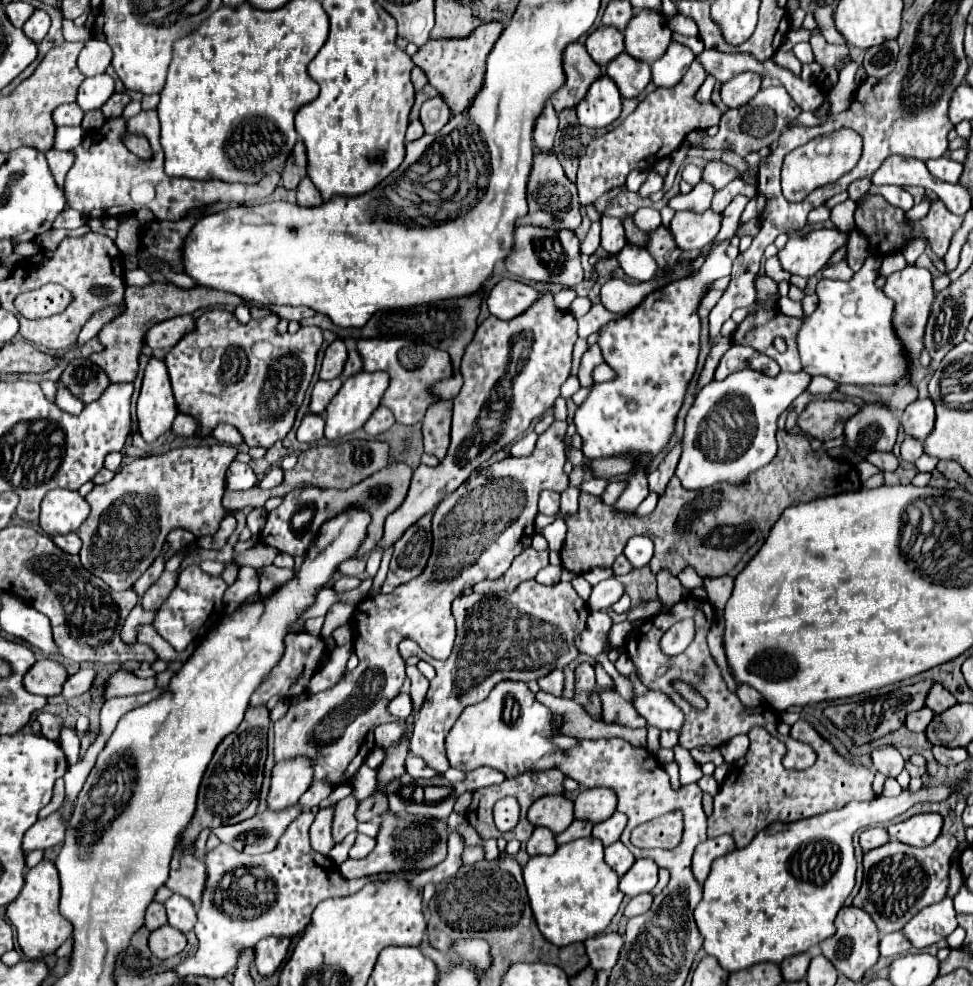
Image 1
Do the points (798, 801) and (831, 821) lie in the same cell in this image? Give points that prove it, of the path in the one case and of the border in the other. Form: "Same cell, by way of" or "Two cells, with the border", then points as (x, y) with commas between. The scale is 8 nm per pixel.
Two cells, with the border (768, 827), (775, 823), (789, 825), (789, 823), (813, 818), (814, 816), (843, 808), (846, 804), (853, 801), (865, 801)

